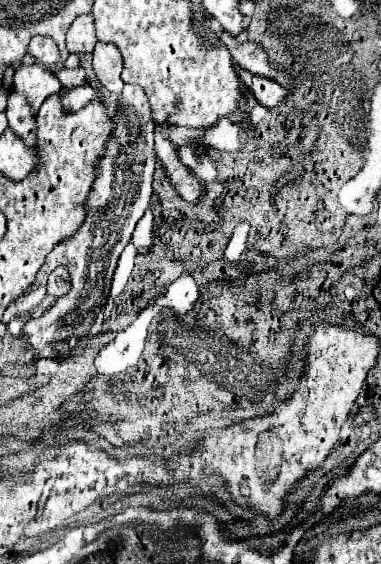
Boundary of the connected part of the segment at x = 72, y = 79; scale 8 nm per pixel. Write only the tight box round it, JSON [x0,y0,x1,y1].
[56,66,86,88]

